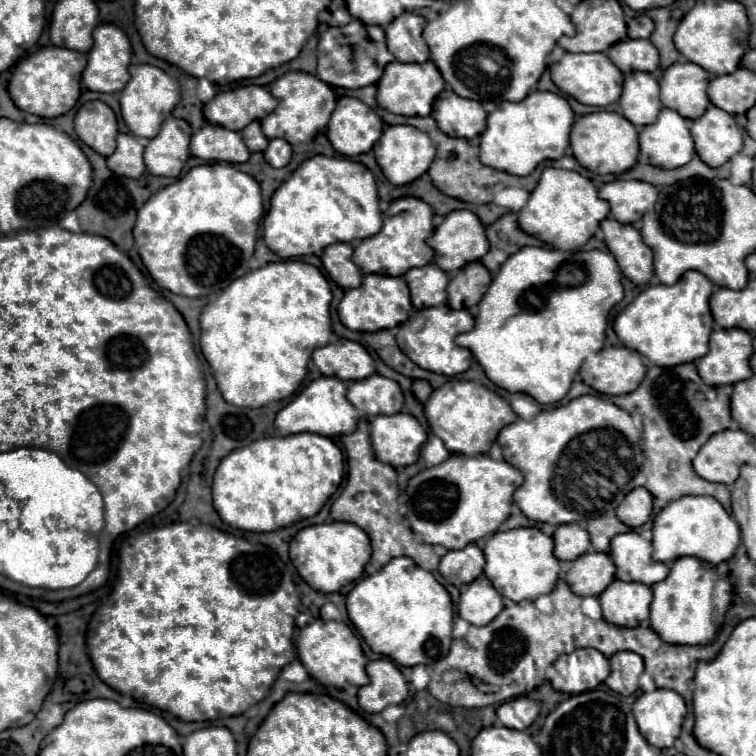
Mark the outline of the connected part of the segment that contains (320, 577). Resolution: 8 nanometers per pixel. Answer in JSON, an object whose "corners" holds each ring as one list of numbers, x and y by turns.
{"corners":[[324,522,318,526,308,526,304,530,300,530,294,540,290,542,290,560,296,566,298,574,314,588,320,592,338,592,340,588,352,584,354,580,358,580,364,574,364,566,368,564,372,554,370,548,370,538,364,530,360,530,360,526,350,524,350,522]]}

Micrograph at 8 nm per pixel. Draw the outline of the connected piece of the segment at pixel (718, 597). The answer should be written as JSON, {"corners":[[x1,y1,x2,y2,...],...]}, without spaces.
{"corners":[[678,558,664,582,652,586,654,600,650,604,650,626,668,644,706,646,716,640,724,624,724,616,736,596,730,576,720,574,712,564,700,558]]}

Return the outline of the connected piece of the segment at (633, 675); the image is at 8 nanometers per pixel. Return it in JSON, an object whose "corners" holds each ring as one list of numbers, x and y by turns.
{"corners":[[616,652,610,658,612,672,604,680,604,684,616,694,630,696,638,690,638,678,644,672,644,662,634,652]]}

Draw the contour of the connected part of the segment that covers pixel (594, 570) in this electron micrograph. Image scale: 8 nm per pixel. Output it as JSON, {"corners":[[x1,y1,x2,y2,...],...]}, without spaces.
{"corners":[[588,552,572,562,566,582,574,594,600,596,616,578,616,566,608,554]]}

